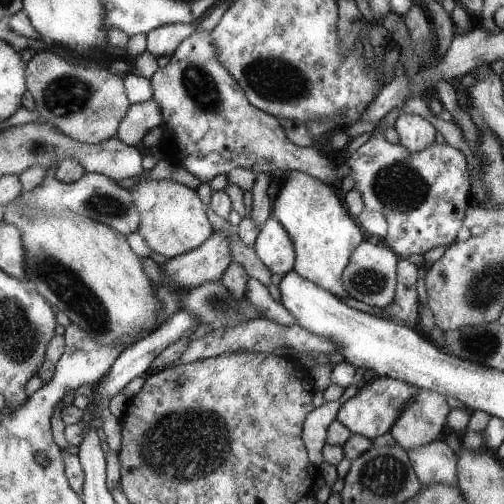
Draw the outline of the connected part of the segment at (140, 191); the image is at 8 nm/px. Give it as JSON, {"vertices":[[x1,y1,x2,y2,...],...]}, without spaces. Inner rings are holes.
{"vertices":[[144,177,129,191,141,214,139,234,154,252,171,259,197,249,213,236,214,228,196,189,192,190,173,180,150,180]]}

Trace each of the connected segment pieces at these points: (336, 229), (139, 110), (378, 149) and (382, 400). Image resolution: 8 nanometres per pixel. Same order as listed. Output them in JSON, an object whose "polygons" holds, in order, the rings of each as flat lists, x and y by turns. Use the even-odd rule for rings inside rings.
{"polygons":[[[291,171,272,202,272,216,282,224,294,244,296,260,292,271,325,287,340,299,349,296,342,277,354,250,362,244,364,234,334,189,305,172]],[[153,98,134,103,118,129,118,139,128,146,137,147,142,138,162,124,162,110]],[[399,104,384,116,380,121,380,126,374,130,374,134,362,146,351,154,347,151,349,157,344,164,351,169,348,176,354,180,353,189,360,193,364,208,372,212,379,212,386,218,388,230,383,243,397,251,402,258,407,258,412,254,424,255,436,246,448,247,454,240,457,240,458,230,463,225,464,212,469,208,472,197,468,162,459,149,446,142,440,144,435,141,430,142,430,146,426,146,424,150,413,152,408,147,392,144,386,140,384,132,387,128,394,127,401,108,402,106]],[[370,375,368,383,339,408,337,419,353,435,362,435,368,440,372,440,393,428,397,418,404,413,405,406,416,397,417,390,416,386,411,386,398,379]]]}

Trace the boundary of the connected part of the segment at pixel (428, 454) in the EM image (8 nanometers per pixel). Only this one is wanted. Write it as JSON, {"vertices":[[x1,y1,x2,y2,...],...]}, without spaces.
{"vertices":[[444,438,410,449,408,455,424,487,434,483,457,484,457,456]]}

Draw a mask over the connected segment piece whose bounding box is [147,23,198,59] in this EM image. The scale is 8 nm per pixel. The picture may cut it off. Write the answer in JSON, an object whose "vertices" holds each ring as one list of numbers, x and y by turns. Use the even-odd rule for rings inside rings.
{"vertices":[[174,23,158,27,147,34,147,50,157,59,170,55,196,30,197,26,198,24]]}

